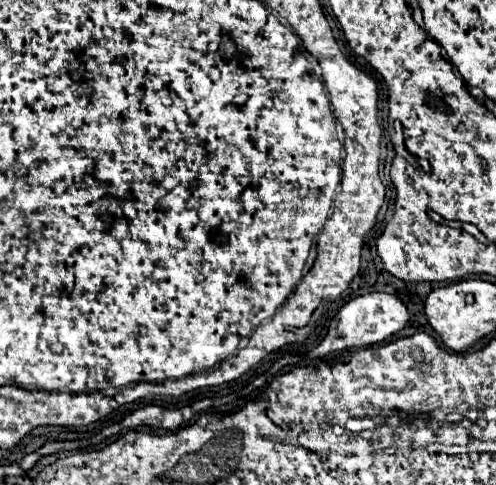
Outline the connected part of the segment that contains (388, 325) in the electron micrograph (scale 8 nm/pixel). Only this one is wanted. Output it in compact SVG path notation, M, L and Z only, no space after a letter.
M388 293L360 295L352 301L348 301L338 311L338 315L330 323L326 339L314 351L310 351L308 357L320 359L320 357L332 353L332 351L344 351L344 349L350 349L350 347L368 347L368 345L382 343L390 335L398 333L406 323L408 323L408 309L404 307L404 303L398 297L388 295Z

